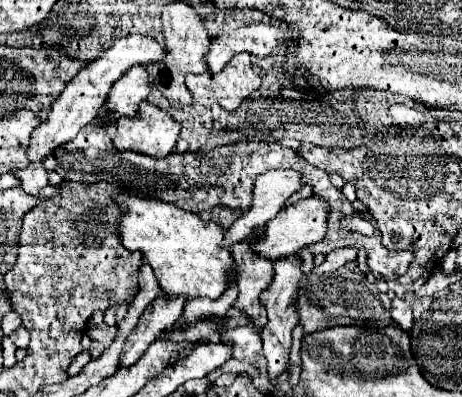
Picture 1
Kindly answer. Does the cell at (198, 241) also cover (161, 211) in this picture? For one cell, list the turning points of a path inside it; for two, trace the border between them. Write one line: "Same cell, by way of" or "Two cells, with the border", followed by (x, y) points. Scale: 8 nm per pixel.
Same cell, by way of (196, 243), (166, 229)

